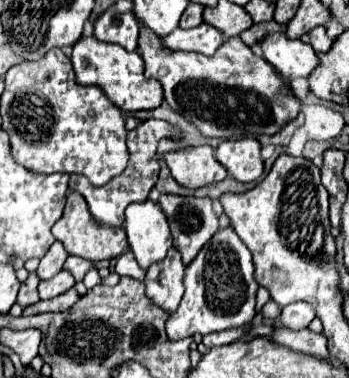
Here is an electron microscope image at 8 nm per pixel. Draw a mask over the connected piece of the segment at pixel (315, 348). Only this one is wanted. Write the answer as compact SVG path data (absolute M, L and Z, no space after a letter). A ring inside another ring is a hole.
M274 328L270 340L276 342L276 344L284 344L284 346L288 346L292 350L310 354L310 356L330 358L328 348L326 348L326 342L324 342L324 336L322 334L316 334L316 332L310 332L308 328L302 328L302 330Z

